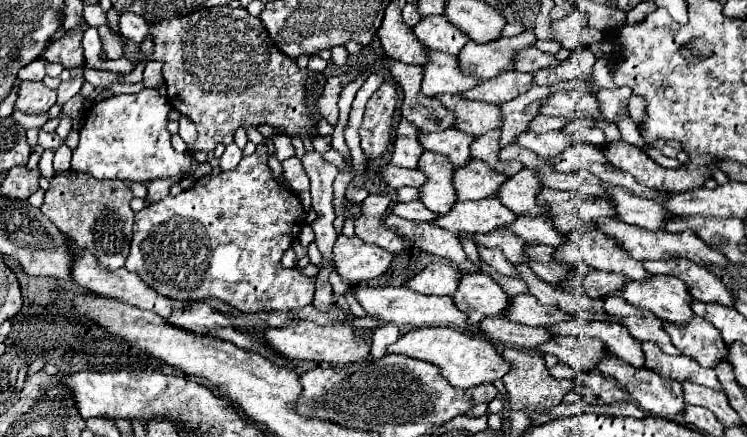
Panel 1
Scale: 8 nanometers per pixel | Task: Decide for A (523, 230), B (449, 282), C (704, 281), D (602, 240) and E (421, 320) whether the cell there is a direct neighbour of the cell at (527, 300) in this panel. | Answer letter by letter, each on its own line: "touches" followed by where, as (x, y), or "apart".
A: apart
B: apart
C: apart
D: apart
E: apart

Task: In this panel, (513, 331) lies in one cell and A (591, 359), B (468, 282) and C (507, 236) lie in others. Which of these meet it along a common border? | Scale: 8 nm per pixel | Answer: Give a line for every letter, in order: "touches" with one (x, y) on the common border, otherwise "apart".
A: touches (544, 343)
B: touches (491, 317)
C: apart

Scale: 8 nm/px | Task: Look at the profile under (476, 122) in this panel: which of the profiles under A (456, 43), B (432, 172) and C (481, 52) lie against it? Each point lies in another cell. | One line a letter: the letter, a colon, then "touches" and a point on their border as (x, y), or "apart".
A: apart
B: apart
C: apart

